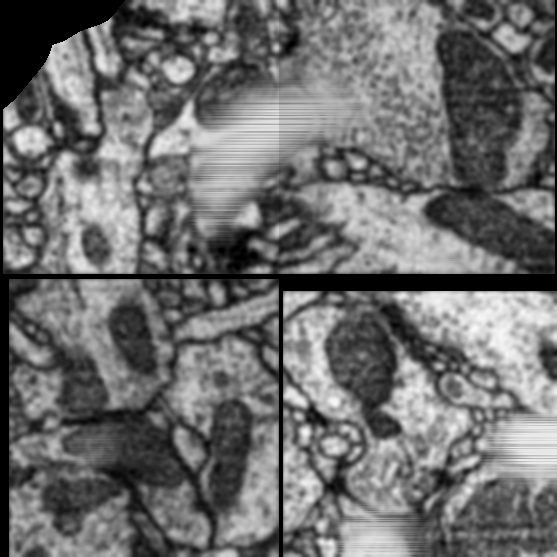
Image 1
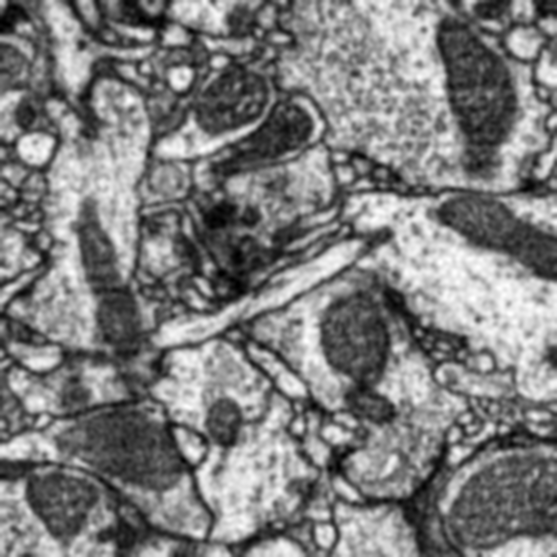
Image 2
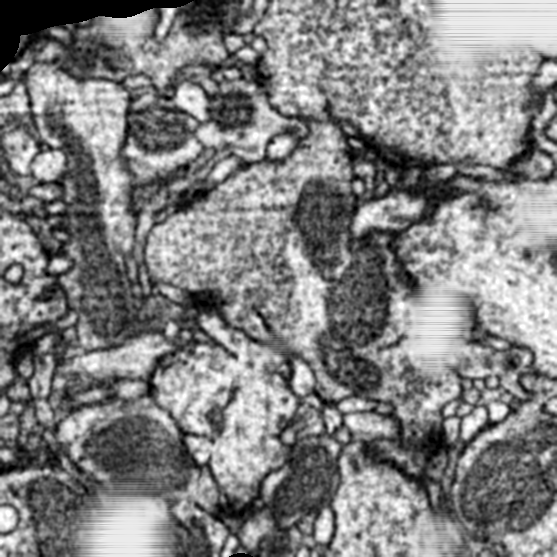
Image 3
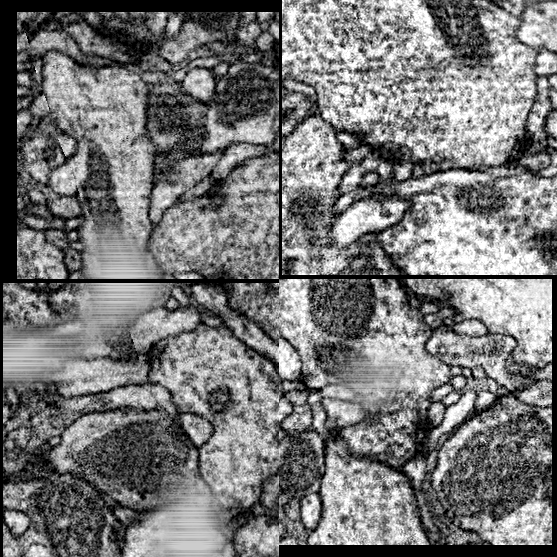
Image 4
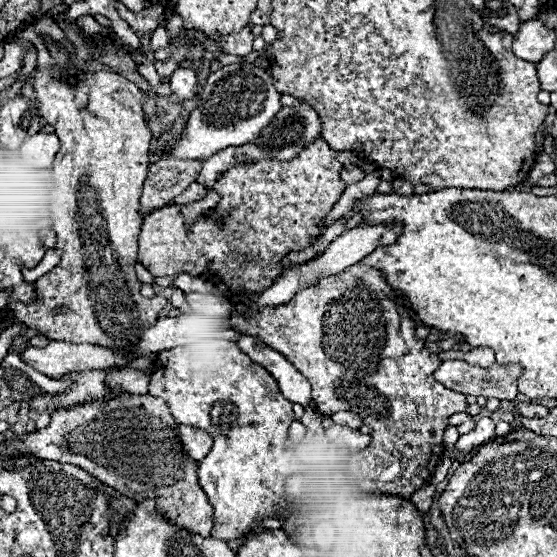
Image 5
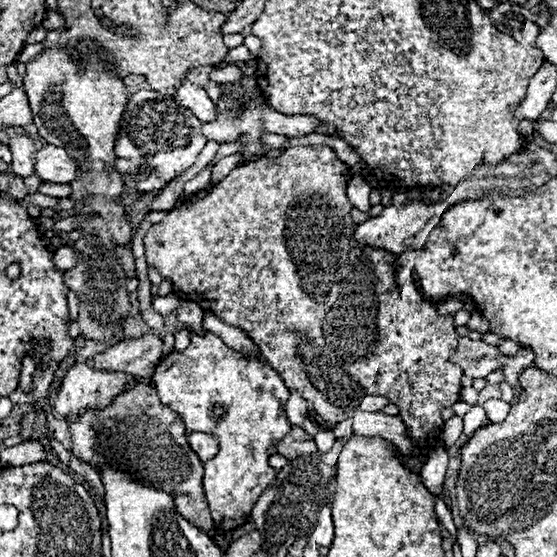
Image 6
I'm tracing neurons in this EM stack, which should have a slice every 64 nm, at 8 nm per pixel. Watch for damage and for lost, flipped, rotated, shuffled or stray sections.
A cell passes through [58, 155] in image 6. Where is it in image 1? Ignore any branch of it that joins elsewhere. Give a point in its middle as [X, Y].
[32, 141]

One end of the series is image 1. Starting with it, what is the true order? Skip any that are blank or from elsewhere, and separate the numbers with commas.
1, 2, 5, 4, 3, 6

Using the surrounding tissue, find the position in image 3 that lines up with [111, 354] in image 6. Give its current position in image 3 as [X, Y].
[112, 355]

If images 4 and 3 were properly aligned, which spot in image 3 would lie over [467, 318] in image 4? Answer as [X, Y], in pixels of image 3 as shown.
[482, 332]

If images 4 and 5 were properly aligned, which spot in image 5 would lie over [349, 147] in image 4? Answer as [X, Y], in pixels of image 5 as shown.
[352, 165]

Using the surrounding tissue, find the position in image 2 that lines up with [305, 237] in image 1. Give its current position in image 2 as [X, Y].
[307, 242]

